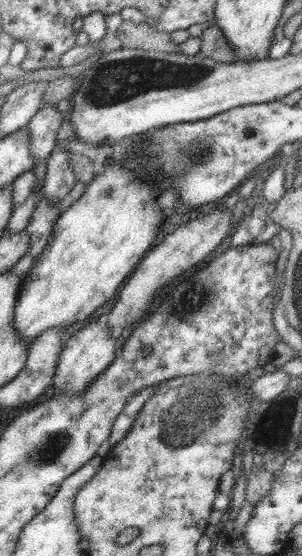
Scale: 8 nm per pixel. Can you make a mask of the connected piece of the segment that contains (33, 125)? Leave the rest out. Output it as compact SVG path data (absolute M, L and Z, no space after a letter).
M49 103L40 107L27 123L26 127L31 139L29 153L35 162L46 160L49 153L53 151L56 145L56 133L64 118L65 115L57 110L55 104Z

